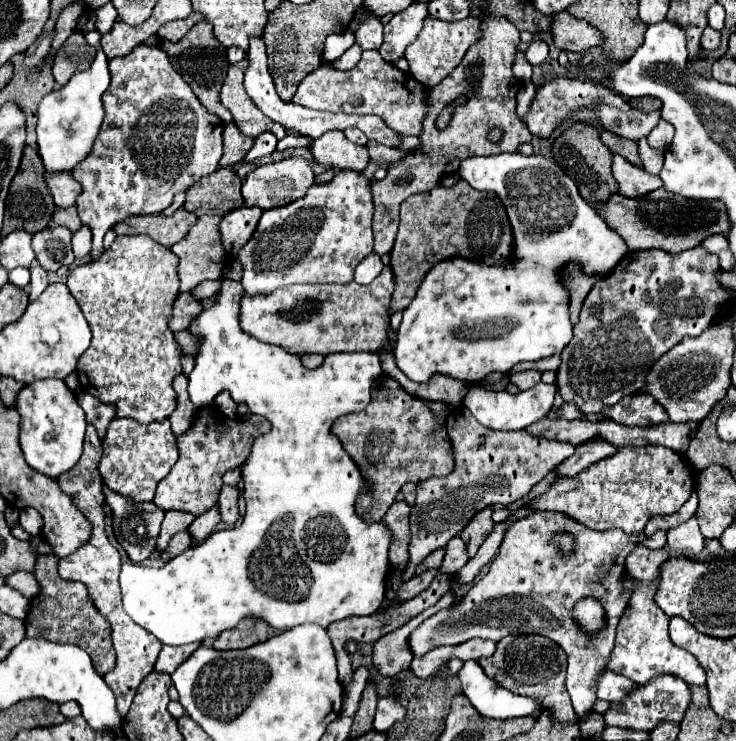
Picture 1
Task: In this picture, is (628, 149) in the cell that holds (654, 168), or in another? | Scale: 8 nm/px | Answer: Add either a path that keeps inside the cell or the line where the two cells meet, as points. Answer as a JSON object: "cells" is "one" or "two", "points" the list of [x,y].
{"cells":"two","points":[[637,141],[639,156],[642,160],[642,167]]}

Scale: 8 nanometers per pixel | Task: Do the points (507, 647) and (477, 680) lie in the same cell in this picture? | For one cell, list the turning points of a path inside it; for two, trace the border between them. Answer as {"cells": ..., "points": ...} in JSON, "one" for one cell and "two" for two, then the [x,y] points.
{"cells":"two","points":[[478,661],[486,676],[495,680],[500,686],[507,688],[510,692],[540,699],[543,709]]}

